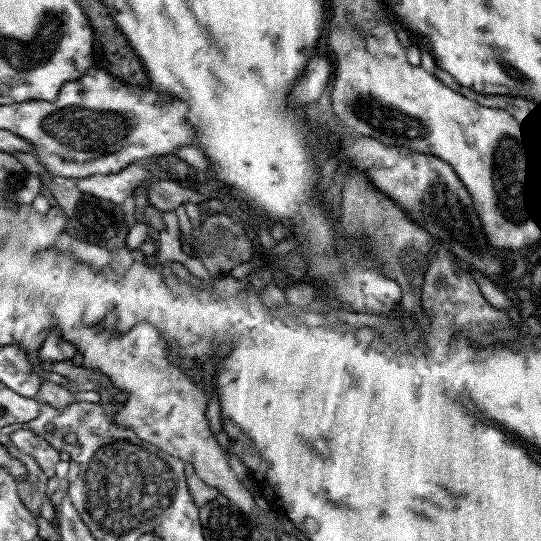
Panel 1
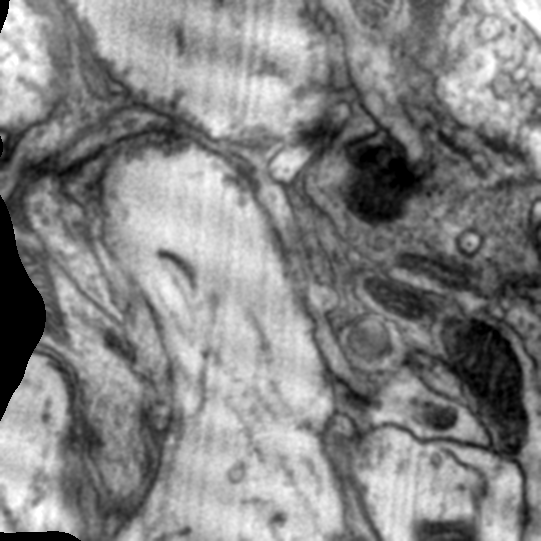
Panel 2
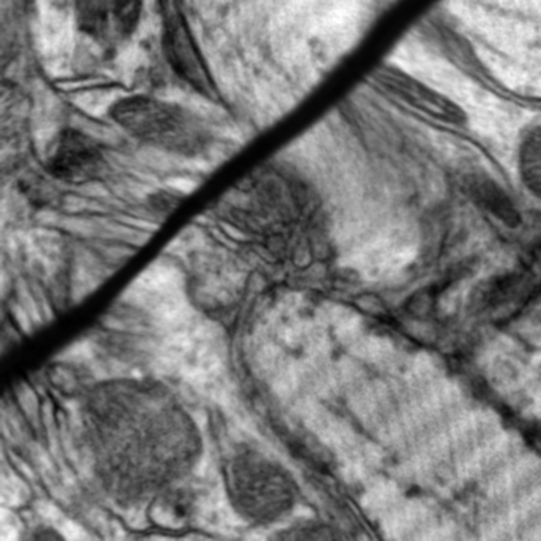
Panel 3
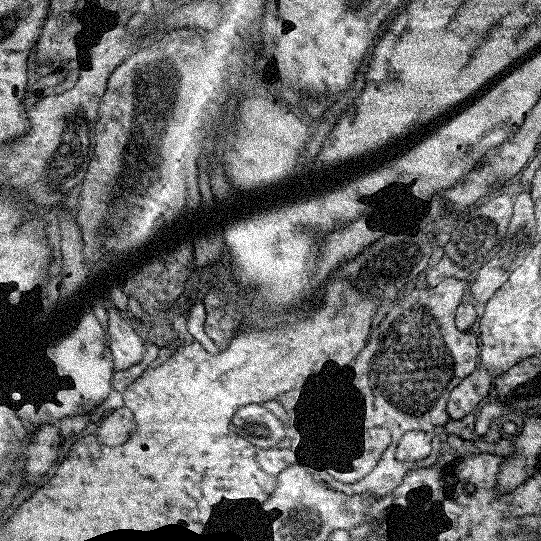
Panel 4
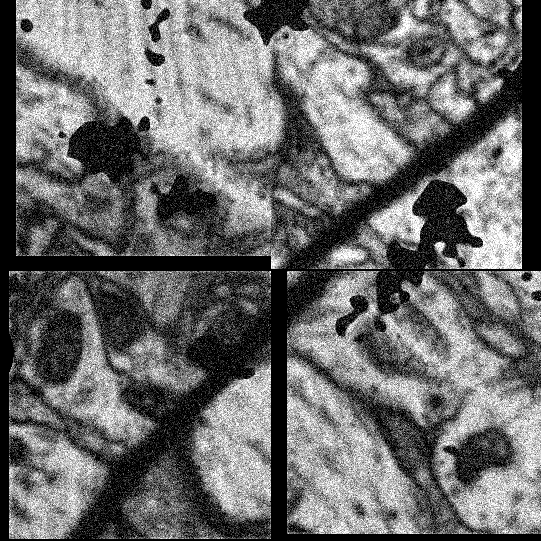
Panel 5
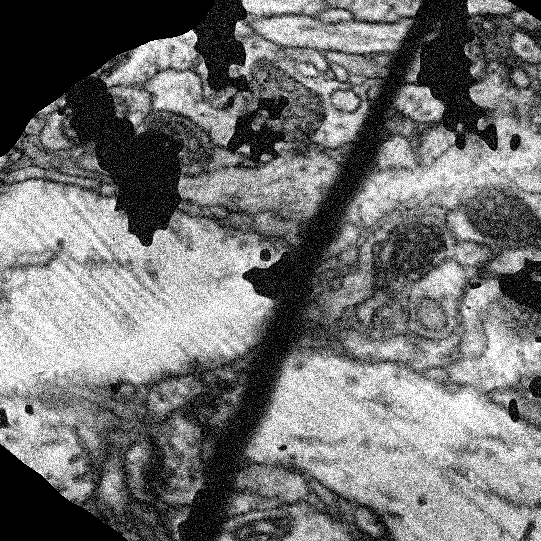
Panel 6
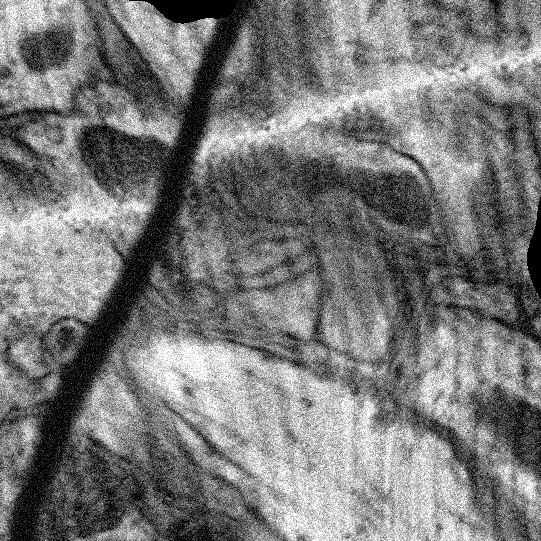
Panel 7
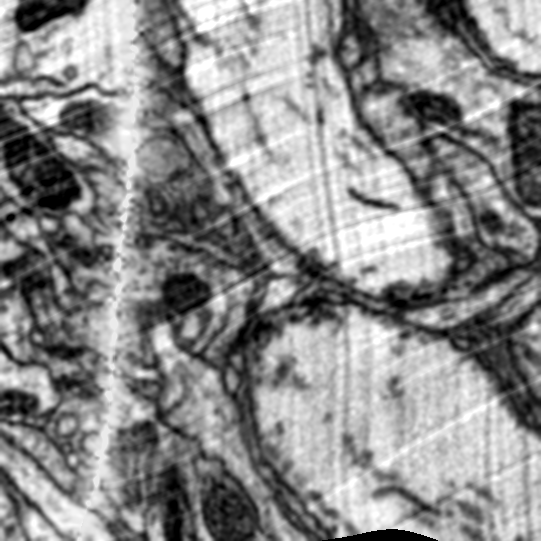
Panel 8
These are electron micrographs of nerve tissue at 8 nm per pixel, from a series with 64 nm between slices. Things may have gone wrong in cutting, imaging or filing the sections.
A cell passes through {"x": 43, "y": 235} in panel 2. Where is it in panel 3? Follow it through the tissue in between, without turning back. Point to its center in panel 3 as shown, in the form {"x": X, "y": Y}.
{"x": 472, "y": 169}

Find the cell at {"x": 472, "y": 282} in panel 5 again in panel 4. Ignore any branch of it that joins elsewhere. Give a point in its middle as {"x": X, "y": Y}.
{"x": 115, "y": 431}

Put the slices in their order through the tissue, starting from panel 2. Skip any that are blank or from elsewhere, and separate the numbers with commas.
2, 8, 6, 3, 1, 5, 7, 4

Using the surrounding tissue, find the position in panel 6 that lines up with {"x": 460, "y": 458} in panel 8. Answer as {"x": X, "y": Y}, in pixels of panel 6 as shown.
{"x": 17, "y": 322}

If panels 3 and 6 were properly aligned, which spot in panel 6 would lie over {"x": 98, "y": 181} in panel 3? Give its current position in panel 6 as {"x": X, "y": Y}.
{"x": 464, "y": 210}

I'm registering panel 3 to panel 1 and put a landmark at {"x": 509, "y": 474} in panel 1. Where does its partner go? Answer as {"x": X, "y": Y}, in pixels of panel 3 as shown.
{"x": 511, "y": 466}

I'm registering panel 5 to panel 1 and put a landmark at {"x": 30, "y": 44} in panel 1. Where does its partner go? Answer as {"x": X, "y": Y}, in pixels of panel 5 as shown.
{"x": 484, "y": 463}

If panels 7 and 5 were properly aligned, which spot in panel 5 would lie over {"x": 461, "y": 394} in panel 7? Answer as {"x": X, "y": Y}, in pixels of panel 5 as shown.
{"x": 40, "y": 105}

